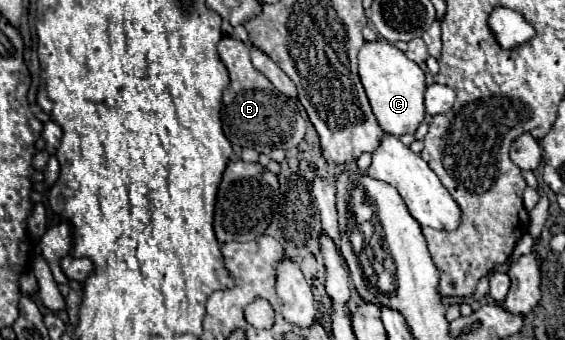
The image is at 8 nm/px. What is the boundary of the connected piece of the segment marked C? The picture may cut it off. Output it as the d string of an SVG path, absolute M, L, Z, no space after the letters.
M376 39L376 41L366 41L360 47L358 73L382 131L396 137L404 133L414 133L422 123L422 119L426 117L424 71L414 61L410 61L396 45L388 43L386 39Z

